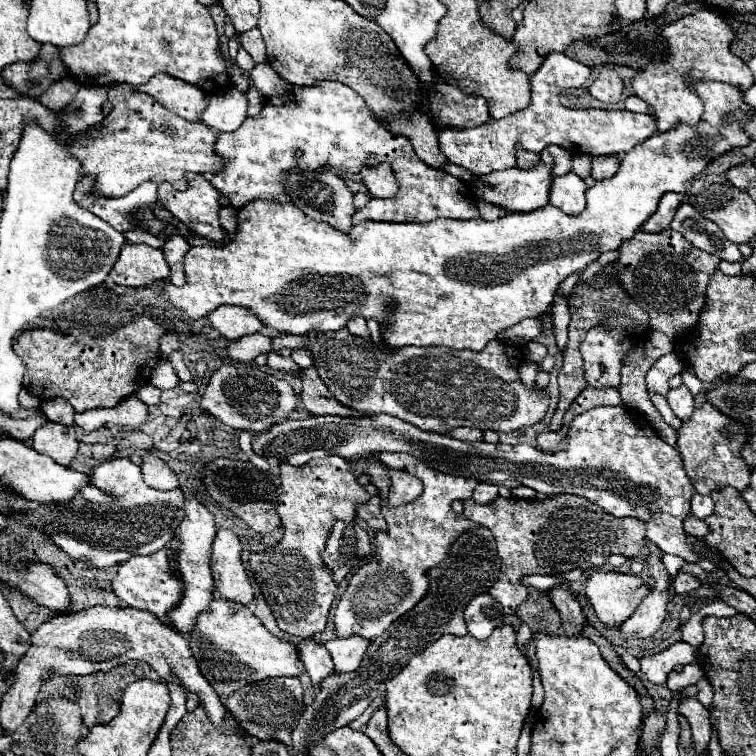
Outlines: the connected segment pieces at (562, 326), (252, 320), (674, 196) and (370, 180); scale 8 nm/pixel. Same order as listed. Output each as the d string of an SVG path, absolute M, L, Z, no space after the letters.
M555 295L553 299L553 329L557 337L559 349L565 349L567 345L567 329L569 329L569 305L567 299L561 299Z
M223 305L217 307L213 313L207 315L209 323L227 339L235 341L243 335L251 335L251 333L259 333L261 331L261 321L251 315L247 309L243 307L231 307L231 305Z
M667 193L663 195L663 199L659 201L659 207L655 211L655 215L651 215L651 219L647 219L647 223L643 223L643 231L647 233L655 233L655 231L663 231L671 225L679 205L683 203L685 195L683 193Z
M377 163L371 167L363 167L359 173L359 179L365 183L371 197L393 197L399 189L389 163Z

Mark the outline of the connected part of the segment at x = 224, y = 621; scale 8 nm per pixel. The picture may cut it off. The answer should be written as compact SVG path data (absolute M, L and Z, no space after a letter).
M223 599L213 601L211 607L199 615L189 645L203 677L221 699L253 681L269 677L299 677L303 673L297 645L269 633L249 607L231 611L231 603L223 603Z

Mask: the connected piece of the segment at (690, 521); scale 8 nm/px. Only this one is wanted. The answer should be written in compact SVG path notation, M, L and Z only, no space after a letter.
M689 515L689 517L687 517L687 531L689 531L691 535L697 535L697 537L703 539L711 529L707 527L707 523L705 523L703 519L697 519L695 515Z

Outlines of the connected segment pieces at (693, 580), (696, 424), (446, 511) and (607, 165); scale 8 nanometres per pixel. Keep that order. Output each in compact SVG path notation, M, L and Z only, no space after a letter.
M679 571L677 577L673 579L673 589L675 589L675 593L681 593L681 595L687 595L687 593L695 591L699 585L701 585L699 577L695 577L691 573L685 573L685 571Z
M703 401L695 407L691 419L683 423L681 429L677 431L677 445L685 463L685 471L697 493L711 495L721 487L733 487L737 491L749 487L751 469L741 457L741 449L745 447L749 437L751 431L747 429L745 423L723 415L709 401Z
M379 453L377 457L385 465L389 465L389 467L407 469L413 475L419 475L419 479L423 479L423 487L425 489L423 489L423 495L419 499L415 499L415 503L411 503L411 505L403 505L403 507L397 507L397 509L383 505L383 517L389 519L389 531L387 533L377 533L369 563L365 563L363 567L359 567L357 573L351 577L349 587L343 593L343 599L339 601L339 605L335 609L335 627L337 627L337 635L339 637L363 635L365 639L375 639L377 635L383 635L383 631L395 619L399 619L411 607L415 607L415 603L427 593L427 571L429 571L429 567L435 567L437 563L441 563L443 559L447 559L447 553L449 553L453 541L463 531L477 527L477 523L473 523L473 521L457 515L455 511L451 511L453 499L469 499L473 495L473 489L477 485L475 479L439 473L439 471L431 469L429 465L425 465L421 461L415 461L415 457L401 455L401 453Z
M615 155L611 157L593 157L591 161L591 181L601 181L605 177L611 177L619 167L619 159Z

